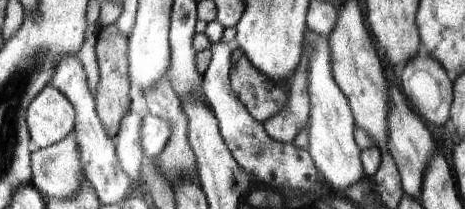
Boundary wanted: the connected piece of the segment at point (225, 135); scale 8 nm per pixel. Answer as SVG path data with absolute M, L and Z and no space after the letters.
M222 41L211 46L211 61L202 75L202 93L218 122L218 132L234 161L265 186L279 191L310 191L319 185L319 171L308 149L297 150L292 144L280 144L269 138L264 126L258 123L237 99L230 83L232 50Z

